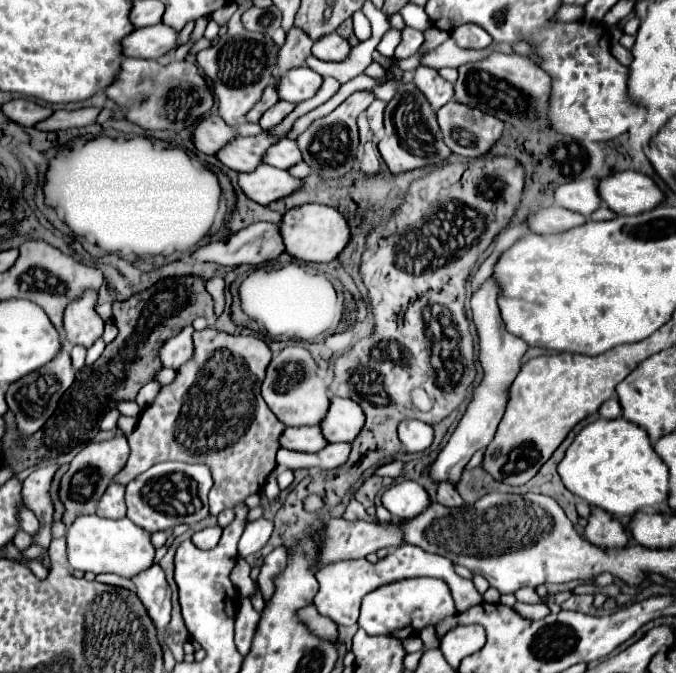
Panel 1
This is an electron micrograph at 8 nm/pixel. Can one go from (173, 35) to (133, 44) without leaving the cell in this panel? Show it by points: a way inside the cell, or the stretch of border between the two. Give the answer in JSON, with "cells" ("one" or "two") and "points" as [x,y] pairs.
{"cells":"one","points":[[153,34]]}

